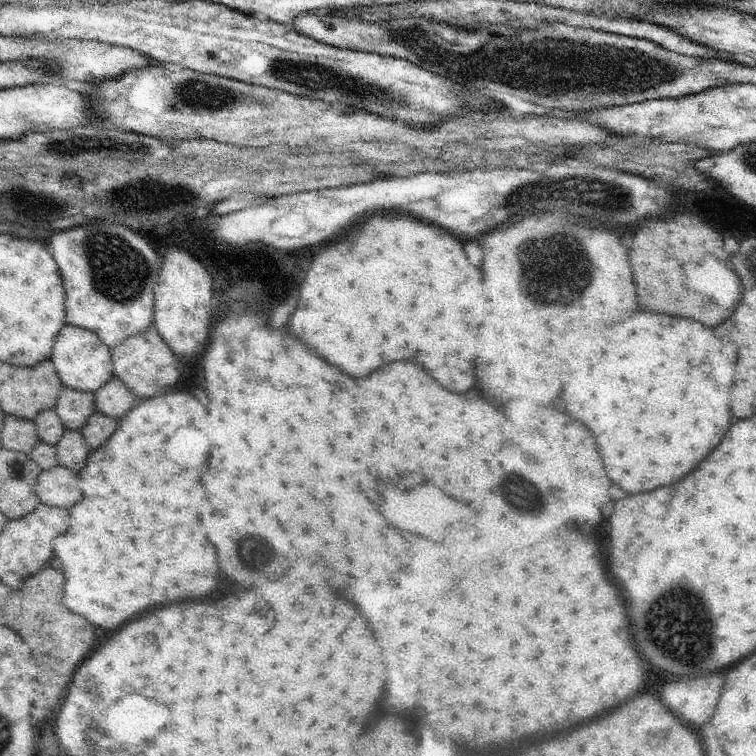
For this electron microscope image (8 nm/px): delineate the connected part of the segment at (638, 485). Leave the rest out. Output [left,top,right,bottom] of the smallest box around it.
[562,312,738,494]

